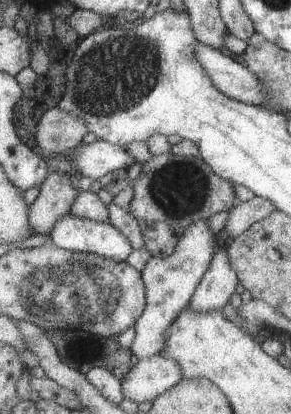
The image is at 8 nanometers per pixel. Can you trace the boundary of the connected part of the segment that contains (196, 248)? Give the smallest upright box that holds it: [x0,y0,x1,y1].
[131,219,216,359]

